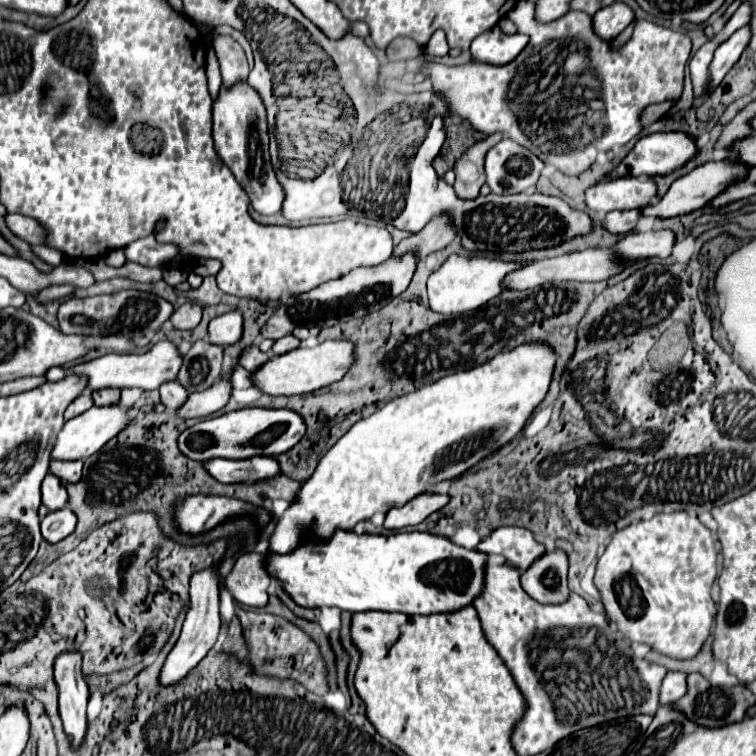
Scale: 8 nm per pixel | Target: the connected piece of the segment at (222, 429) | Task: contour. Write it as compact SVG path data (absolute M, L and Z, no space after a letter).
M244 408L222 416L206 418L178 436L180 452L190 460L208 458L230 458L242 460L252 456L278 456L288 452L304 436L304 420L292 410L266 410L266 408Z

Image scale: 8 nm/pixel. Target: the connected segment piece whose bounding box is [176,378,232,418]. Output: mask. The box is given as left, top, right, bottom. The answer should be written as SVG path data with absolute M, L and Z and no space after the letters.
M222 378L216 382L216 386L212 386L212 390L190 394L188 402L176 414L182 418L206 418L210 414L216 414L228 404L230 392L232 392L230 378Z

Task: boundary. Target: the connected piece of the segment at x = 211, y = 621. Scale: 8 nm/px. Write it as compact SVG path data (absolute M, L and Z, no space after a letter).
M210 566L208 570L196 572L190 580L190 606L186 612L186 620L182 626L182 634L176 642L176 646L172 648L172 652L168 654L162 672L158 676L160 686L174 686L176 682L180 682L182 678L188 676L188 672L192 668L198 666L198 662L208 654L208 650L214 648L216 638L218 638L218 630L220 630L220 614L218 614L218 572L214 566Z

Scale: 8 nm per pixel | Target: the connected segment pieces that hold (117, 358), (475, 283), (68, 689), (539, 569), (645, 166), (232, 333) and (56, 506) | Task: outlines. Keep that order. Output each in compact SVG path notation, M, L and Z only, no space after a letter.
M156 342L148 352L144 354L106 354L102 358L78 364L72 368L76 374L88 376L88 388L100 390L100 388L142 388L142 390L156 390L164 382L176 380L178 370L182 366L182 354L174 342Z
M452 254L446 258L446 262L428 278L428 298L430 298L430 308L440 314L460 314L460 310L470 310L470 306L480 308L488 300L500 296L504 292L504 278L514 272L524 268L528 262L504 262L496 258L484 258L484 256L474 256L466 258L460 254Z
M62 654L54 666L54 678L60 690L60 718L70 738L70 748L78 750L86 736L88 686L80 674L80 654Z
M552 550L542 554L522 574L522 588L544 604L560 604L568 598L568 556L564 550Z
M684 132L650 134L640 138L608 176L666 176L684 166L694 154L694 140Z
M238 310L226 312L214 318L208 326L208 338L212 344L232 346L242 338L242 314Z
M48 474L42 482L42 502L44 506L48 506L48 510L60 510L66 506L68 494L64 488L64 482L60 482L60 478L56 478L54 474Z

